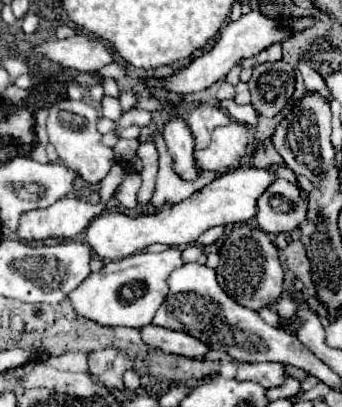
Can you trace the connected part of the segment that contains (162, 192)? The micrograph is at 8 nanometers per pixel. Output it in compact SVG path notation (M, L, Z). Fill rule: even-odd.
M152 123L150 127L144 127L140 131L140 135L154 135L154 143L156 143L156 149L160 153L160 169L158 169L158 181L156 181L156 191L154 191L154 197L152 197L152 205L162 207L162 205L180 203L180 201L198 191L204 185L204 181L210 183L214 177L220 177L220 173L216 173L216 171L202 171L200 179L196 179L192 183L182 181L172 171L172 159L166 151L164 137L158 135L158 131L156 131L156 123Z

